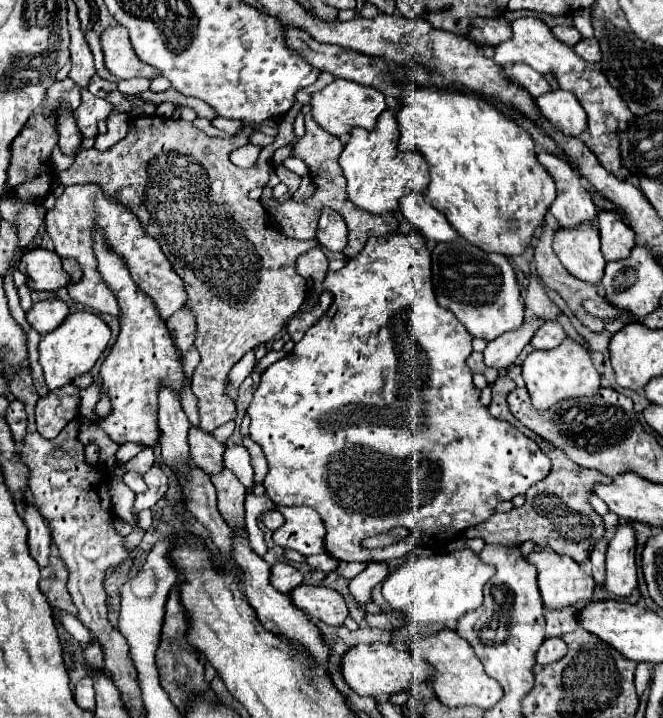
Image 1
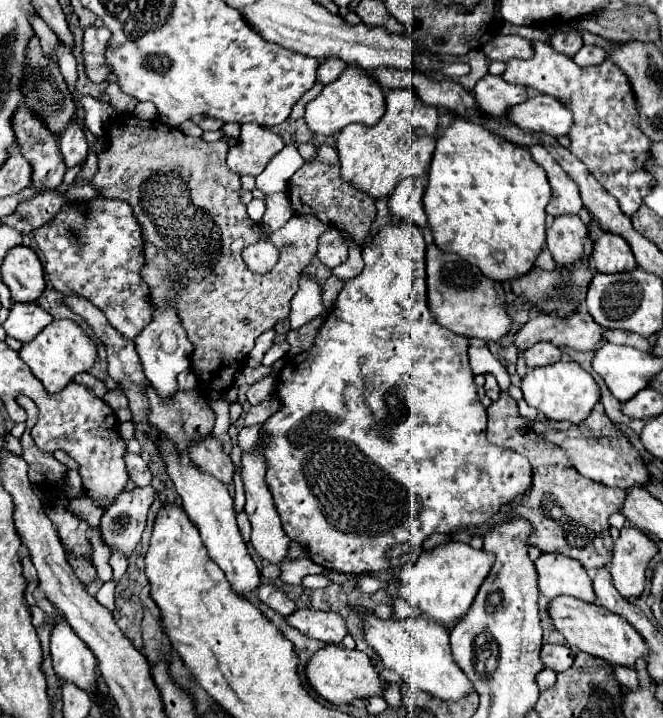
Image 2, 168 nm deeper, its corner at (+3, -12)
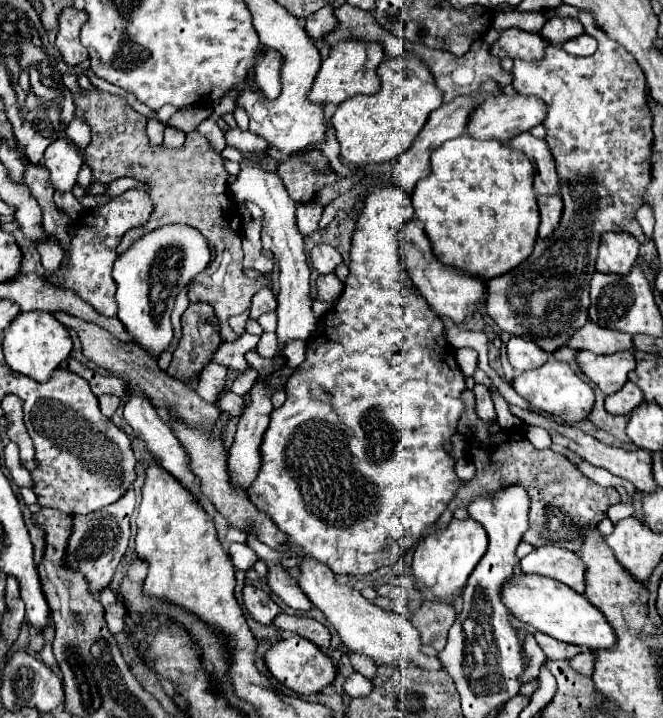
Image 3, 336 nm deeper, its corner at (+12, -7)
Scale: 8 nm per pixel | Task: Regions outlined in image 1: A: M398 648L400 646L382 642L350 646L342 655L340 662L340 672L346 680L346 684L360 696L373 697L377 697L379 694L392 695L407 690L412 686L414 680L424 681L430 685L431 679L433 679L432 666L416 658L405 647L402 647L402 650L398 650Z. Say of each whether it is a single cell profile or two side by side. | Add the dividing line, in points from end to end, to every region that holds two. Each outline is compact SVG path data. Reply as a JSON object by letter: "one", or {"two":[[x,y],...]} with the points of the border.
{"A":"one"}

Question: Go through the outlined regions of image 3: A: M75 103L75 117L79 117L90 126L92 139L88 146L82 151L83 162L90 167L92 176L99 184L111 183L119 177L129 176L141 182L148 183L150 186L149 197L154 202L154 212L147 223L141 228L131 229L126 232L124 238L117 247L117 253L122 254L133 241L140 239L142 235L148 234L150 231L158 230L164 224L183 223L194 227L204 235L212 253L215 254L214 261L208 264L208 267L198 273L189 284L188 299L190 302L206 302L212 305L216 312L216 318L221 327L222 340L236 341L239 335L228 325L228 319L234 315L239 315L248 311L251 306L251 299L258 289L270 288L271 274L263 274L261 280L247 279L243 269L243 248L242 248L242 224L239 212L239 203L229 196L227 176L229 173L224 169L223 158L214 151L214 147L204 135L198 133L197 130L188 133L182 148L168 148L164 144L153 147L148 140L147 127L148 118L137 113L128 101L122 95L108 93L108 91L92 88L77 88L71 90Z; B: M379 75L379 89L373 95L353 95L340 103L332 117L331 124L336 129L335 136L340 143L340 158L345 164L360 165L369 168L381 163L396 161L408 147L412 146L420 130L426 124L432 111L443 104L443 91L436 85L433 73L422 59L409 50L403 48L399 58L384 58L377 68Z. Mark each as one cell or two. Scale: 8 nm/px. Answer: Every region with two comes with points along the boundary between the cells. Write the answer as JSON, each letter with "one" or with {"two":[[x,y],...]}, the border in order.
{"A":"one","B":"one"}

